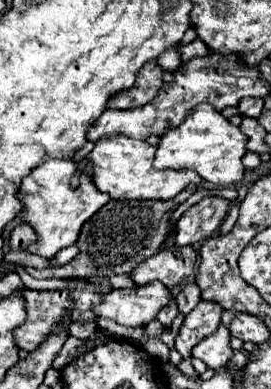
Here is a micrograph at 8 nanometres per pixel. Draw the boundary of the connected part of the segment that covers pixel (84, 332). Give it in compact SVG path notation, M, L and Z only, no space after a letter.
M71 323L69 325L69 335L77 337L81 341L93 339L95 331L97 331L97 323Z

